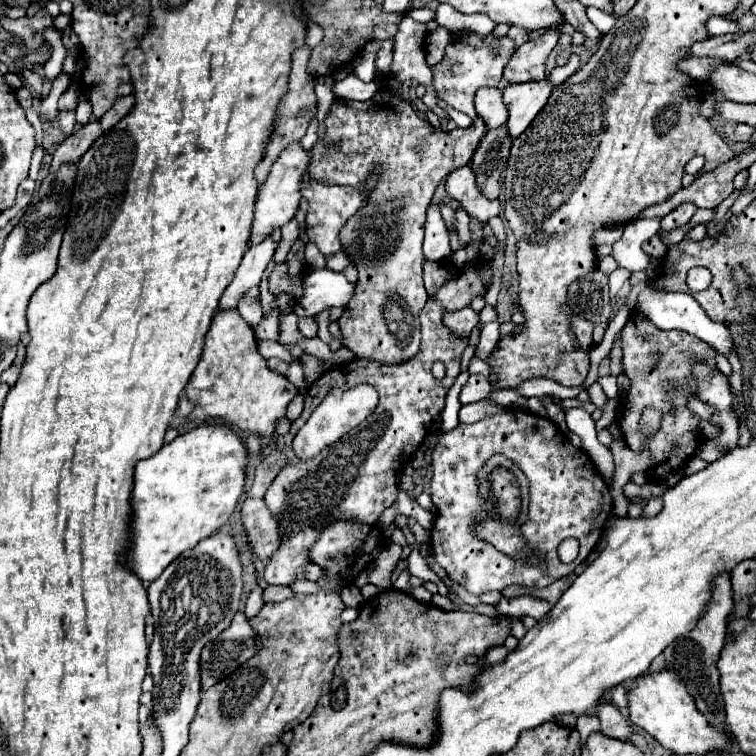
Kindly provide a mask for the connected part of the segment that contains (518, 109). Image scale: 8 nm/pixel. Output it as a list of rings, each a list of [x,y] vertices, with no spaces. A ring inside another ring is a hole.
[[[548,81],[508,85],[504,89],[504,103],[508,105],[506,129],[512,139],[516,139],[532,123],[538,111],[546,105],[552,89],[554,87]]]

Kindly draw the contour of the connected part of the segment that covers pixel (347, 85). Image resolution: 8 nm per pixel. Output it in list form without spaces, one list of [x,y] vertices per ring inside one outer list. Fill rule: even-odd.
[[[348,75],[344,81],[334,83],[334,95],[342,97],[342,99],[358,99],[358,101],[368,101],[370,97],[376,95],[376,89],[380,89],[380,85],[376,81],[364,83],[354,75]]]

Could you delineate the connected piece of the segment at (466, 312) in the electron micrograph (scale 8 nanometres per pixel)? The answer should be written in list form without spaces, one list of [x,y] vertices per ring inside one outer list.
[[[464,307],[444,315],[444,327],[448,327],[454,337],[468,337],[478,321],[480,313],[476,313],[472,307]]]

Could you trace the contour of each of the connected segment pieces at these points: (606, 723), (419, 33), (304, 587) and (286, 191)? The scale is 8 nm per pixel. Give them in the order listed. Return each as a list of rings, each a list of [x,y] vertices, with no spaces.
[[[600,703],[598,705],[598,717],[602,723],[602,733],[606,737],[612,737],[618,741],[630,741],[634,729],[612,703]]]
[[[408,15],[400,21],[398,33],[394,37],[394,63],[390,71],[392,71],[392,77],[396,77],[398,81],[408,81],[408,79],[418,81],[426,89],[422,101],[428,107],[436,107],[438,93],[434,93],[432,71],[424,59],[426,33],[428,31],[424,23],[418,23]]]
[[[306,579],[296,581],[296,583],[293,583],[291,587],[294,589],[296,594],[311,594],[316,593],[319,590],[319,585],[316,582]]]
[[[292,143],[290,147],[286,147],[286,151],[280,153],[280,157],[274,161],[266,181],[258,187],[258,201],[256,201],[256,209],[254,209],[254,225],[252,225],[252,237],[248,241],[248,247],[258,245],[262,239],[268,239],[274,229],[284,227],[298,211],[298,203],[300,203],[300,181],[302,181],[302,173],[306,169],[310,161],[310,153],[304,151],[300,147],[300,143]]]

